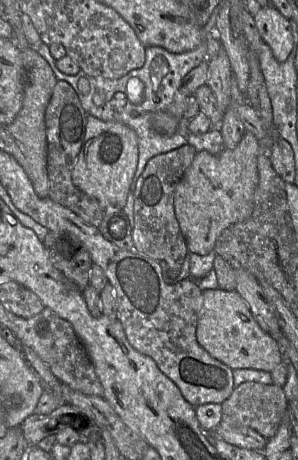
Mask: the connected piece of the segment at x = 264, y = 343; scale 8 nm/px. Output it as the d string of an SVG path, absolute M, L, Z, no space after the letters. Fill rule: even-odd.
M220 288L206 290L202 297L196 338L198 344L210 356L232 370L253 369L271 373L282 362L277 341L259 326L247 303L237 291L224 291Z

